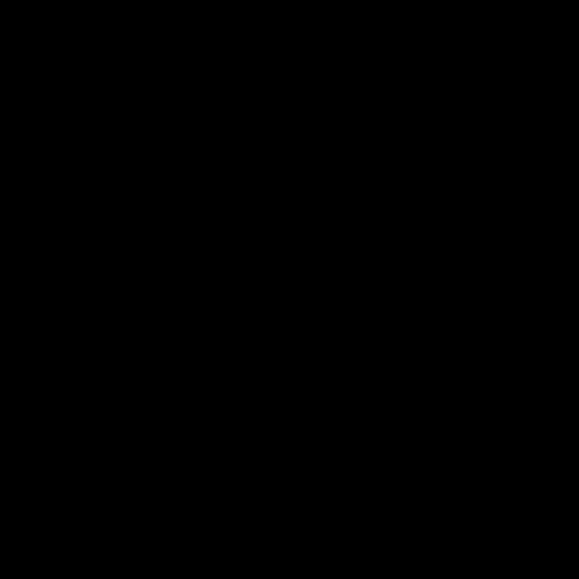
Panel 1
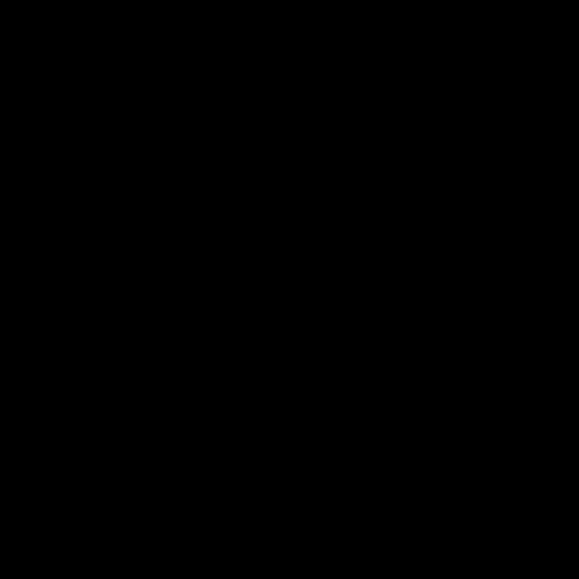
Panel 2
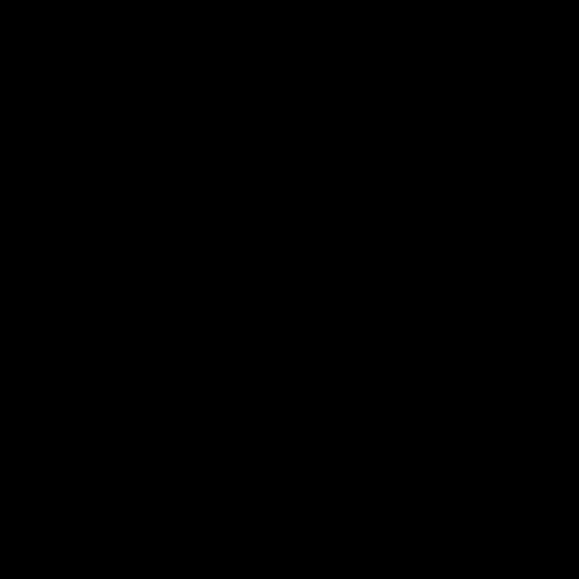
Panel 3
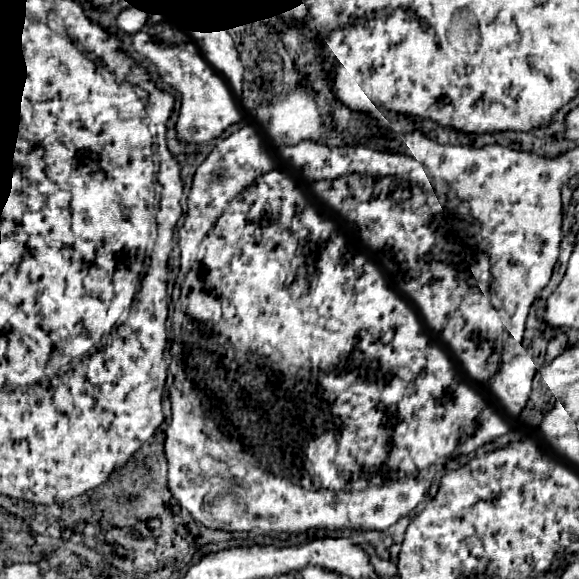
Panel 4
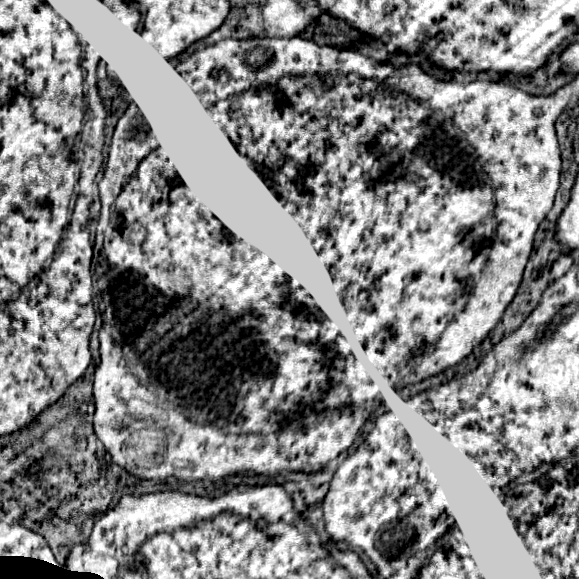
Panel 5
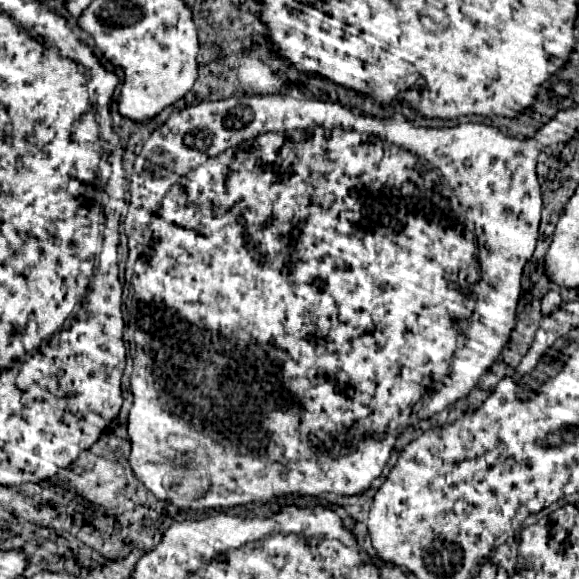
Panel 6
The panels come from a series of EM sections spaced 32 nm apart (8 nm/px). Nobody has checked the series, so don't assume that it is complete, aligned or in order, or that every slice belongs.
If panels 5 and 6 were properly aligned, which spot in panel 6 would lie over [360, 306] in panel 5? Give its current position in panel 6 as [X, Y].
[367, 346]

